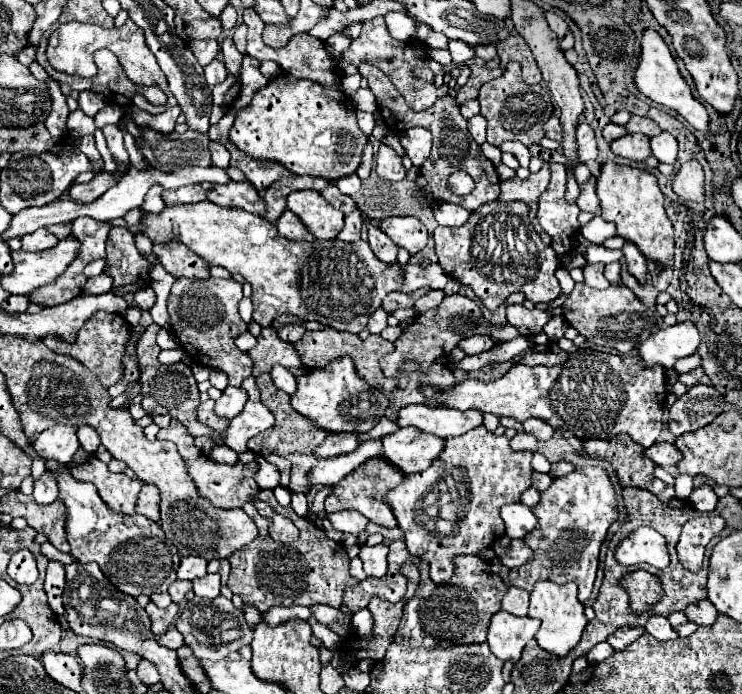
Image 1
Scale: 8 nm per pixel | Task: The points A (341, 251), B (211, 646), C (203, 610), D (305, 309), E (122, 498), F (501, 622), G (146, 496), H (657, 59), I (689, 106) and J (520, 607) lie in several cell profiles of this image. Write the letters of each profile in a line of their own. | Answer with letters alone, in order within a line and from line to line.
A D
B C
E
F
G
H I
J

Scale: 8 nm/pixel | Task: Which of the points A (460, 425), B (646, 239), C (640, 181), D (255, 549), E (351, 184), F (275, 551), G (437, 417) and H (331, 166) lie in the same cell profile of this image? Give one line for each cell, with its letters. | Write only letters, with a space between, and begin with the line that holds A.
A G
B C
D F
E
H

